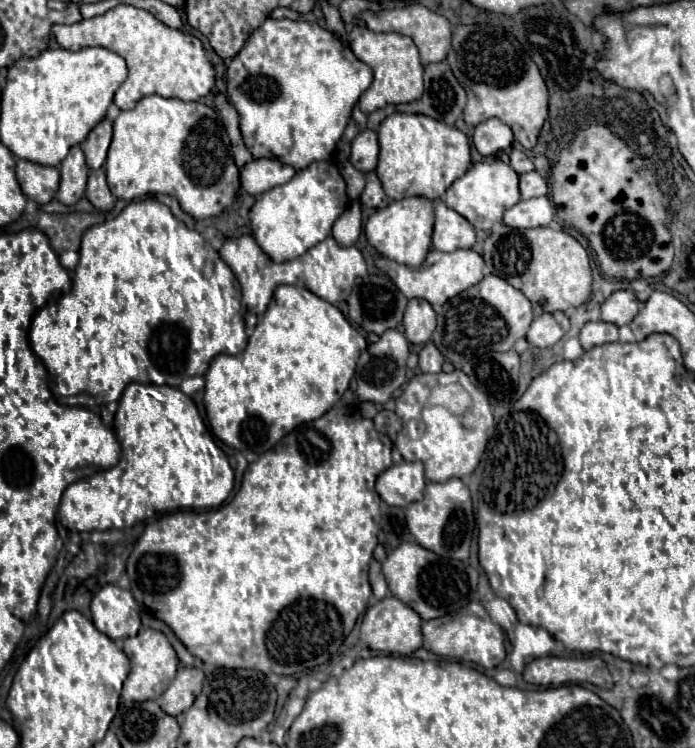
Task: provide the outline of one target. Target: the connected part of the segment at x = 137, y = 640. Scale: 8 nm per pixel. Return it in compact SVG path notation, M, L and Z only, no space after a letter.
M140 630L134 638L126 638L124 640L124 654L130 658L132 670L128 674L128 678L124 680L120 695L120 706L132 706L136 702L144 702L146 700L154 700L158 698L172 682L172 678L176 676L178 670L178 658L174 648L170 646L168 638L158 632L158 630Z

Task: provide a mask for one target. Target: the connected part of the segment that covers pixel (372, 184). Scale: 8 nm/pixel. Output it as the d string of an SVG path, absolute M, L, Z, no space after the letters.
M374 172L366 174L366 188L360 196L360 202L368 208L384 208L390 202L388 196L384 194L384 190L382 190L382 184L380 184L378 176Z

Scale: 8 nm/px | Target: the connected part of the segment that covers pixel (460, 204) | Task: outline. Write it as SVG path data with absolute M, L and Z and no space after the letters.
M484 160L472 164L468 172L452 182L452 186L446 190L446 204L462 214L476 230L490 230L496 222L502 222L504 210L512 208L518 200L518 174L512 170L510 164L502 160Z

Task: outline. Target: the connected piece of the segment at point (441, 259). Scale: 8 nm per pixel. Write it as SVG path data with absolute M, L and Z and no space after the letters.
M430 250L424 264L418 266L416 270L410 270L410 266L392 262L386 256L376 256L374 264L386 272L394 284L398 286L398 290L410 300L410 298L424 298L428 300L432 306L436 304L444 304L448 298L454 298L456 294L460 294L462 290L466 290L468 286L476 286L476 282L480 282L480 278L484 276L484 260L478 252L474 250L454 250L454 252L438 252L438 250Z

